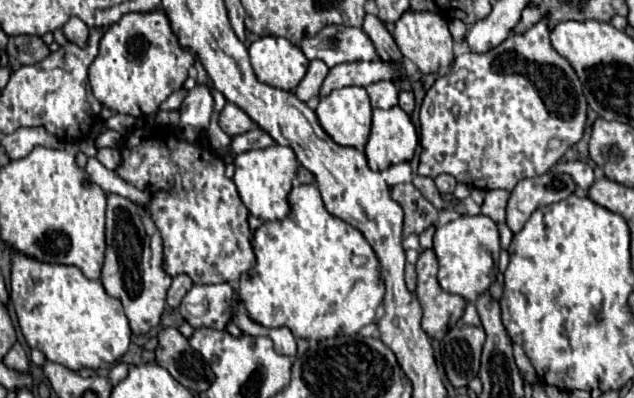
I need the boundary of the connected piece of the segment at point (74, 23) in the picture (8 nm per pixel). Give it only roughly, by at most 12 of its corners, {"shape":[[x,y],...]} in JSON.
{"shape":[[76,16],[62,32],[76,46],[86,46],[90,28]]}

